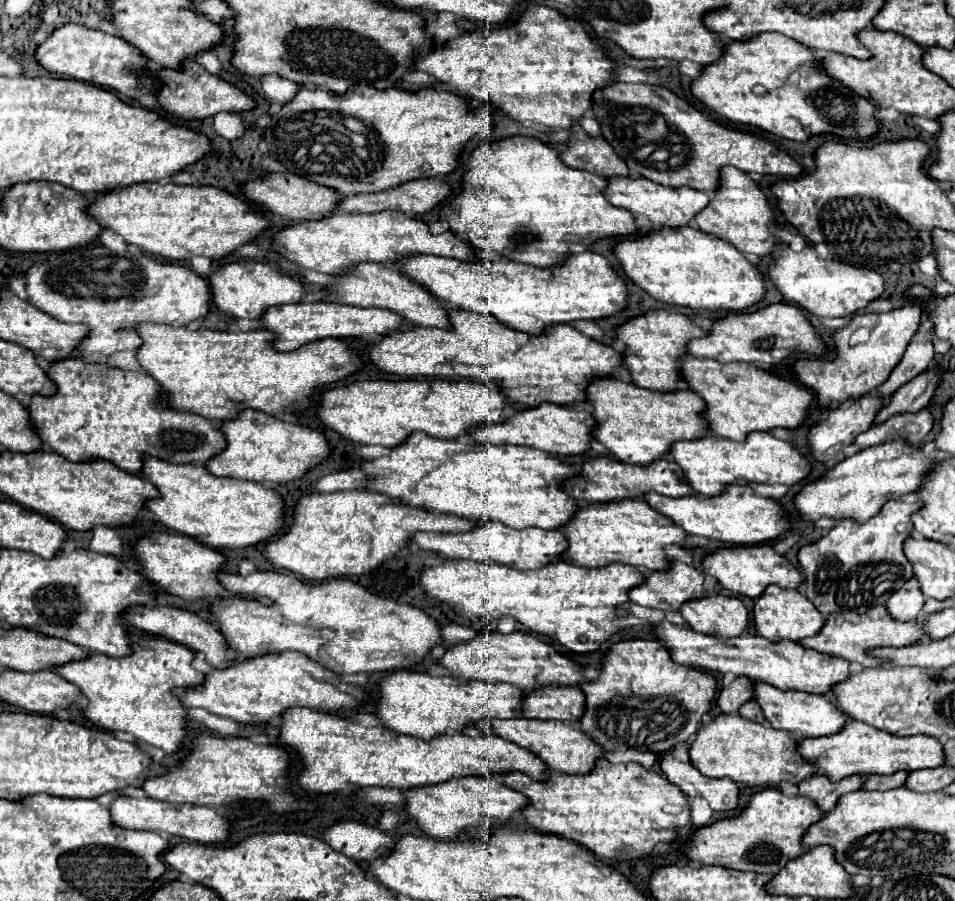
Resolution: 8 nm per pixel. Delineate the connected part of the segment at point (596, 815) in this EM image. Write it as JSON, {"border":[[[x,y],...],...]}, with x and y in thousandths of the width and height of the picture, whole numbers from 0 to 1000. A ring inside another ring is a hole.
{"border":[[[628,841],[616,859],[574,857],[570,866],[557,866],[549,857],[532,857],[521,859],[521,863],[532,875],[553,883],[547,906],[557,919],[599,932],[630,954],[681,948],[689,935],[702,937],[708,932],[708,917],[723,915],[716,879],[666,846],[643,848]],[[655,939],[660,941],[658,948],[653,946]]]}

